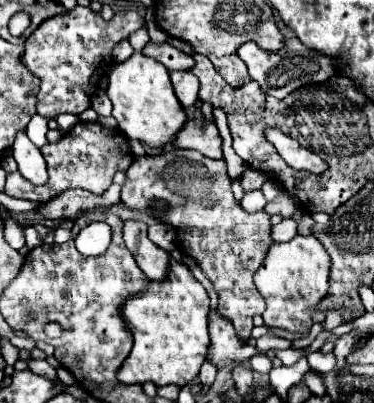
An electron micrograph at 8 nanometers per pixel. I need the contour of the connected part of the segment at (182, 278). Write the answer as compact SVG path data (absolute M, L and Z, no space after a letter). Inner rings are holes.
M171 261L171 273L163 283L149 283L143 295L135 295L123 305L123 319L133 333L133 349L127 361L117 371L121 383L155 383L157 387L191 383L207 353L207 311L209 295L193 277L187 265Z

